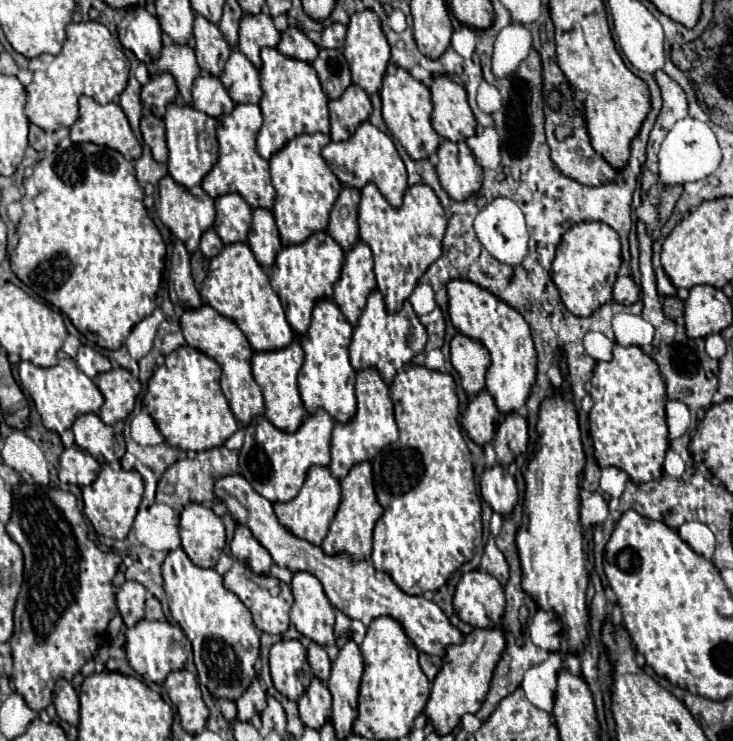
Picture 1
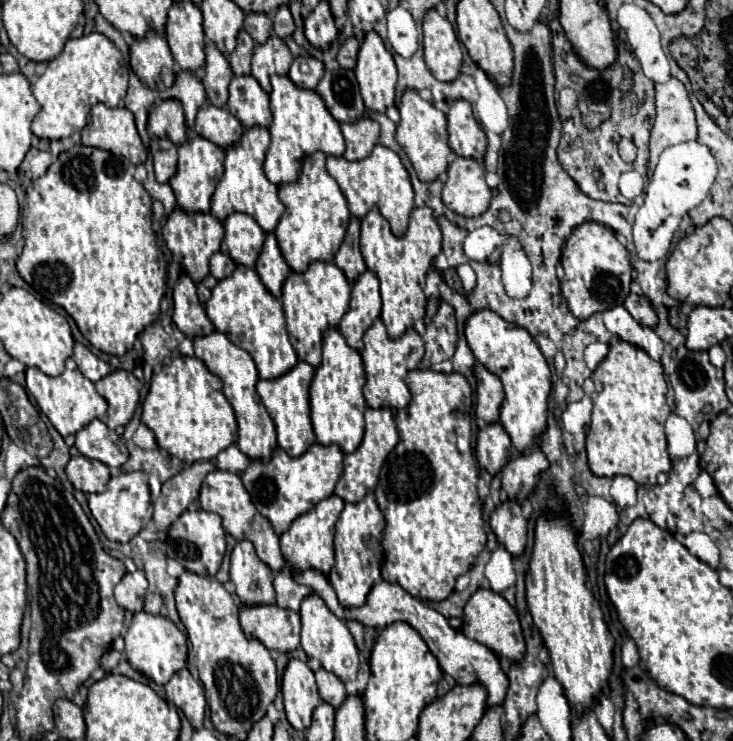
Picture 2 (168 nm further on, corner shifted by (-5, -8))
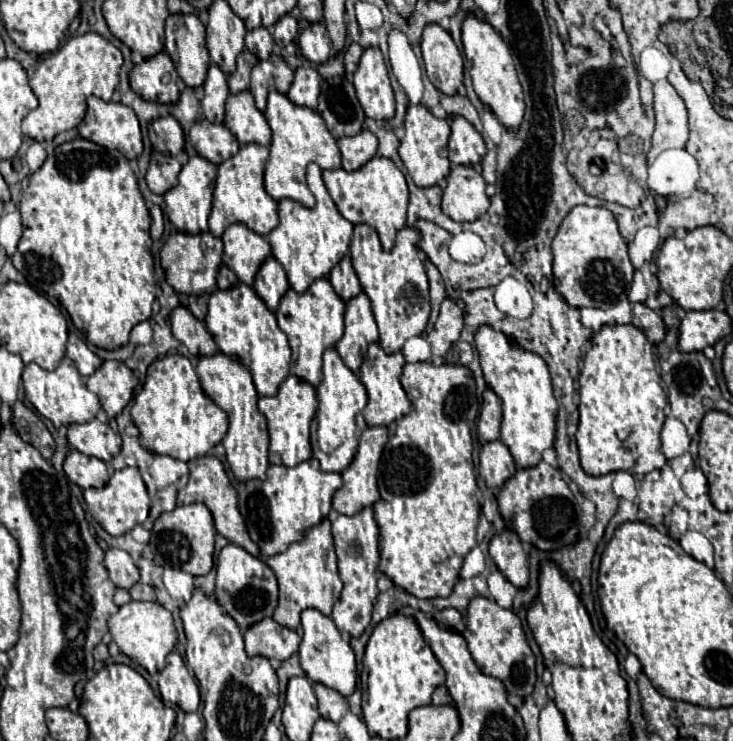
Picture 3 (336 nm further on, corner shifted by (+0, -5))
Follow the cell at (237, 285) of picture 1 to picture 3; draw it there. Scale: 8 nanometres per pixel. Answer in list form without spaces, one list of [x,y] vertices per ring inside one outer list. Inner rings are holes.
[[[240,283],[228,291],[216,289],[208,299],[206,329],[212,335],[218,351],[234,355],[250,371],[260,397],[272,397],[278,393],[278,385],[290,373],[290,345],[288,337],[280,331],[274,313],[264,305],[254,289]]]

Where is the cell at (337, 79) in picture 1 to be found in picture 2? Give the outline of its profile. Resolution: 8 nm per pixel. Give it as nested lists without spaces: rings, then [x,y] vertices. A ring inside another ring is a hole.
[[[341,66],[325,68],[325,74],[317,84],[317,92],[325,100],[325,106],[335,120],[353,122],[365,116],[365,104],[353,70]]]

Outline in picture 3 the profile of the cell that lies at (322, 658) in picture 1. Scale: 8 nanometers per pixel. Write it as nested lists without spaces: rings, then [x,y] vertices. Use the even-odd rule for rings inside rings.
[[[314,685],[314,693],[318,697],[318,707],[320,707],[320,715],[324,719],[330,719],[334,723],[338,723],[346,713],[348,713],[348,705],[346,705],[346,699],[334,691],[334,689],[328,689],[324,685]]]

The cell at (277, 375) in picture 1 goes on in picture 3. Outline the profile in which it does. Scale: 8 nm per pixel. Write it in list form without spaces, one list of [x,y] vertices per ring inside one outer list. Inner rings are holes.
[[[288,377],[274,397],[260,397],[258,401],[260,413],[268,421],[270,431],[270,447],[268,461],[272,465],[298,465],[298,461],[308,461],[312,457],[310,449],[310,423],[318,409],[316,389],[298,377]]]

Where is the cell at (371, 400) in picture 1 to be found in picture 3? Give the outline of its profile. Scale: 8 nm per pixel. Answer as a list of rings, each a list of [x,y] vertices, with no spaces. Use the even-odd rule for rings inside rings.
[[[366,427],[362,437],[360,437],[360,447],[358,447],[358,453],[354,457],[354,461],[350,463],[350,467],[342,473],[342,479],[344,479],[344,487],[340,491],[336,491],[334,499],[332,499],[332,505],[334,509],[340,513],[340,515],[354,515],[358,513],[358,509],[364,509],[364,507],[372,507],[380,493],[378,493],[378,483],[376,483],[376,477],[378,477],[378,465],[380,465],[380,457],[382,457],[382,449],[384,449],[384,443],[388,439],[388,433],[386,433],[386,427]]]

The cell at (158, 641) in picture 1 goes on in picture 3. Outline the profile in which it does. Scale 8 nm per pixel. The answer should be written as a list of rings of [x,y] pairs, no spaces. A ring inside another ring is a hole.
[[[130,601],[118,609],[108,621],[112,641],[128,655],[134,663],[142,665],[150,675],[158,675],[164,669],[166,655],[176,645],[176,627],[172,613],[156,601]]]

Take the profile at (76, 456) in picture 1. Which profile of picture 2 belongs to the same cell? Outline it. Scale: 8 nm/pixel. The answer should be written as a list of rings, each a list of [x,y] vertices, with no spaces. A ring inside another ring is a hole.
[[[73,456],[65,468],[69,482],[85,492],[85,494],[93,494],[93,492],[103,492],[105,484],[109,480],[109,468],[103,462],[85,458],[85,456]]]

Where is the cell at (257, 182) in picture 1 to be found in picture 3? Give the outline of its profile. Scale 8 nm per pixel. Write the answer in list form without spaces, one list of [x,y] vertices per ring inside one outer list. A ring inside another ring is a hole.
[[[242,145],[240,151],[218,165],[218,177],[214,187],[212,215],[210,215],[210,233],[220,237],[226,227],[242,223],[258,235],[268,235],[278,225],[278,205],[264,189],[264,167],[268,161],[268,147],[262,145]]]

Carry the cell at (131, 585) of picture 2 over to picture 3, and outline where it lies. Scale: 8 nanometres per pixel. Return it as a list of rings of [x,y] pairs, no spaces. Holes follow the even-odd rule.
[[[106,549],[104,551],[104,561],[102,565],[106,567],[108,575],[110,575],[110,581],[116,585],[116,587],[122,587],[122,589],[130,589],[134,583],[140,581],[140,575],[138,575],[138,567],[134,565],[132,557],[122,551],[122,549]]]

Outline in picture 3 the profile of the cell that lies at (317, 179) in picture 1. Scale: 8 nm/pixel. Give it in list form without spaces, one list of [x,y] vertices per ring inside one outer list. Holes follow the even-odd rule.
[[[318,165],[308,167],[308,189],[316,197],[316,207],[306,209],[292,199],[282,199],[278,203],[280,223],[276,229],[268,233],[268,243],[272,247],[272,257],[284,267],[288,275],[288,283],[296,293],[304,293],[316,279],[324,279],[330,275],[330,269],[348,255],[350,239],[352,239],[352,223],[348,223],[336,209]]]

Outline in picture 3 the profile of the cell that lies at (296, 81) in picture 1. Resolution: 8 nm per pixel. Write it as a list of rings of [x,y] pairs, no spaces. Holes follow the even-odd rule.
[[[270,93],[268,107],[264,111],[266,121],[272,129],[272,145],[270,145],[270,159],[264,171],[264,187],[266,193],[274,201],[294,199],[304,207],[314,207],[314,197],[306,185],[306,167],[310,163],[320,165],[320,169],[340,169],[340,149],[336,139],[326,129],[322,117],[308,107],[294,105],[286,95]]]

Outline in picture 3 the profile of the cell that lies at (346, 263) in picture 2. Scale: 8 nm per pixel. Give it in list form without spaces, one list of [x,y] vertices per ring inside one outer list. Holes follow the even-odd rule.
[[[344,257],[330,273],[330,283],[334,287],[334,291],[338,293],[338,297],[346,303],[350,301],[350,297],[356,297],[358,293],[362,293],[360,281],[354,273],[354,267],[350,263],[350,257]]]

